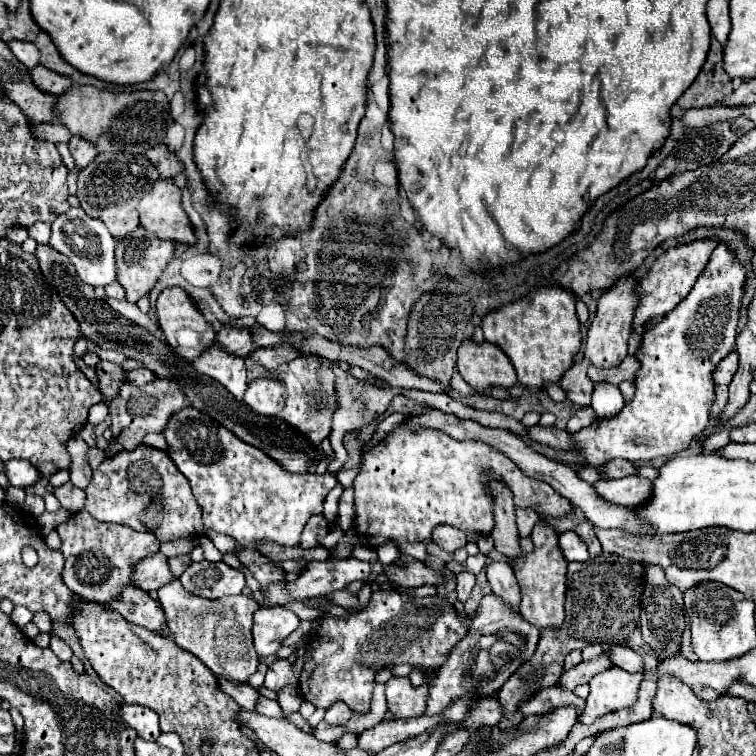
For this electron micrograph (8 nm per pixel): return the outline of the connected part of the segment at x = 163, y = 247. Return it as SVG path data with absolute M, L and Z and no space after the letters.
M138 228L132 236L124 236L124 240L116 240L116 264L118 264L118 282L126 290L128 302L138 302L142 296L146 296L156 280L164 274L164 268L170 264L176 252L174 240L160 240L158 236L152 236L152 232Z

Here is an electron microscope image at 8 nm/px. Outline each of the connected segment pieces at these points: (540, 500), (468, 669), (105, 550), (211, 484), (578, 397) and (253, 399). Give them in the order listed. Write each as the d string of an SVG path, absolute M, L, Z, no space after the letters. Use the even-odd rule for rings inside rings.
M402 422L384 440L370 446L362 458L364 464L354 478L354 524L362 536L362 544L372 548L388 540L428 542L432 528L438 524L450 524L458 530L480 530L482 534L490 532L494 518L484 486L486 470L508 484L516 506L530 506L548 516L566 516L572 508L552 486L528 478L508 456L488 444L472 440L458 442L444 436L444 432L432 432L432 428L410 430Z
M492 594L484 596L478 604L472 630L466 634L464 640L460 640L460 644L456 644L446 664L436 672L434 684L429 691L426 716L440 714L456 696L468 690L476 690L478 694L484 696L498 690L504 684L504 680L508 680L508 676L512 676L512 672L516 672L516 668L520 668L520 664L532 656L538 640L540 640L540 628L528 624L528 620L524 620L518 610L514 610L510 604L504 604L504 600L500 600L498 596ZM486 634L498 636L496 642L490 646L490 650L480 648L480 638Z
M86 510L74 512L70 520L62 522L56 532L62 540L62 554L66 558L66 566L62 572L62 580L76 596L92 600L92 602L112 602L120 600L120 592L132 584L132 568L150 554L160 552L160 540L152 536L152 532L136 532L122 524L100 522L88 516Z
M192 406L172 416L172 420L164 430L164 436L168 440L170 458L188 478L192 494L196 502L202 506L204 526L208 530L216 530L236 538L238 544L244 548L258 550L264 540L272 540L280 546L300 546L302 528L306 526L310 516L322 514L322 504L326 494L338 484L336 476L330 472L326 474L284 472L284 468L280 468L280 464L276 464L276 460L272 460L268 454L260 452L260 448L252 448L250 444L242 442L222 424L216 424L216 420L204 416L204 412L198 412Z
M587 358L574 362L570 366L570 370L564 372L564 376L558 382L560 388L566 392L566 400L570 400L572 404L590 406L590 398L592 398L592 390L594 390L594 384L586 374L590 365L591 362L588 362Z
M262 376L248 384L244 402L258 414L276 416L284 408L284 394L286 386L278 378Z

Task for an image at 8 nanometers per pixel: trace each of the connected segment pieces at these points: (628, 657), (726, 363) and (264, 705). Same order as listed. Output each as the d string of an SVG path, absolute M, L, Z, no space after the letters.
M614 644L612 650L614 652L608 652L608 656L612 656L612 662L616 666L620 666L620 668L624 668L628 672L642 672L644 670L642 668L642 658L632 648L628 648L624 644L618 644L618 646Z
M730 352L724 360L720 360L720 364L716 366L716 372L712 372L712 380L714 384L724 384L728 386L734 372L738 368L738 354L736 352Z
M260 698L258 700L258 708L256 708L258 712L262 712L262 714L266 714L266 716L276 716L276 718L286 718L284 714L282 714L282 708L278 706L278 702L274 702L274 700L268 700L268 698Z

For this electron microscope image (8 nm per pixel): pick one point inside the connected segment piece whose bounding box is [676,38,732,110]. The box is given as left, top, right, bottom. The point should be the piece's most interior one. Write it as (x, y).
(712, 84)

